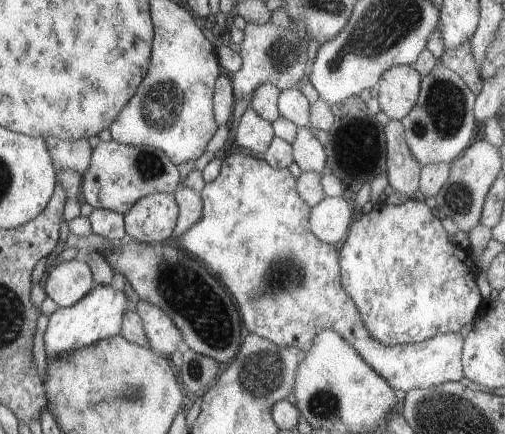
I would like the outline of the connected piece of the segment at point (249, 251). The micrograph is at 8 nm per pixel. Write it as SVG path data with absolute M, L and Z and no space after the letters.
M228 154L221 160L221 172L212 182L205 183L201 190L201 201L203 202L203 208L201 217L192 225L189 226L186 232L182 233L172 243L176 244L178 248L186 251L190 256L198 258L206 268L212 272L212 274L218 274L218 278L222 278L222 284L230 290L230 294L234 294L234 298L238 298L238 310L241 311L242 322L245 322L246 333L252 333L262 338L267 338L278 346L298 347L298 350L307 351L314 342L314 337L318 333L321 333L324 329L330 329L334 331L340 338L345 339L350 346L357 350L357 353L362 357L362 360L377 371L390 386L394 387L394 390L402 390L406 393L410 389L423 389L434 385L442 384L446 381L459 381L464 377L461 352L464 348L464 339L461 338L460 333L442 333L435 335L431 339L422 341L421 343L414 344L397 344L397 345L383 345L378 342L367 331L365 324L362 322L361 314L355 306L353 299L349 297L346 290L343 289L340 273L339 254L336 252L336 248L332 243L323 243L318 239L309 226L309 206L301 198L301 195L297 193L296 179L292 177L292 174L288 169L274 169L264 159L259 160L246 154Z

